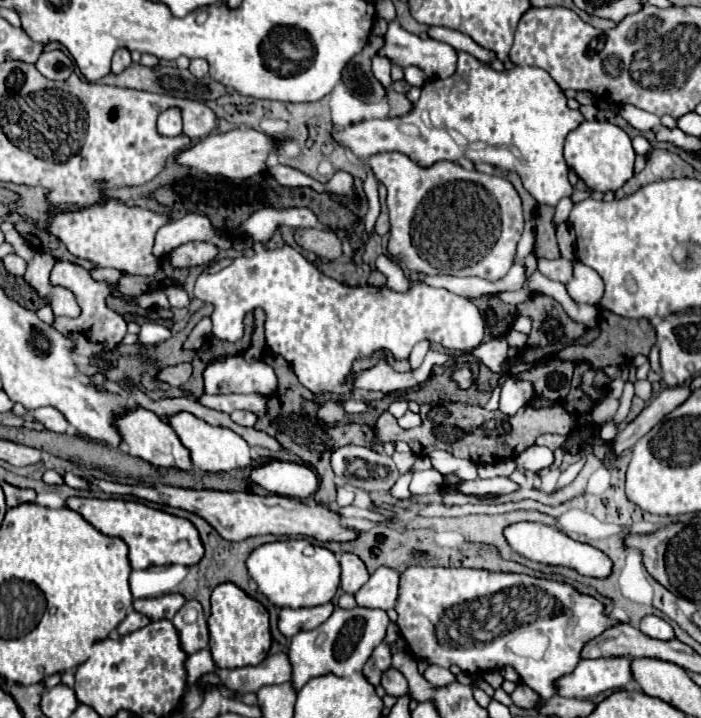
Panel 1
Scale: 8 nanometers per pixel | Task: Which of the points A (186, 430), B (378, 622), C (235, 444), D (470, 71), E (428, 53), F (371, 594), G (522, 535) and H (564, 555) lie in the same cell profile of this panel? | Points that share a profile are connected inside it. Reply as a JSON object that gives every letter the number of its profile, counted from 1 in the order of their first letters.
{"A":1,"B":2,"C":1,"D":3,"E":4,"F":5,"G":6,"H":6}

